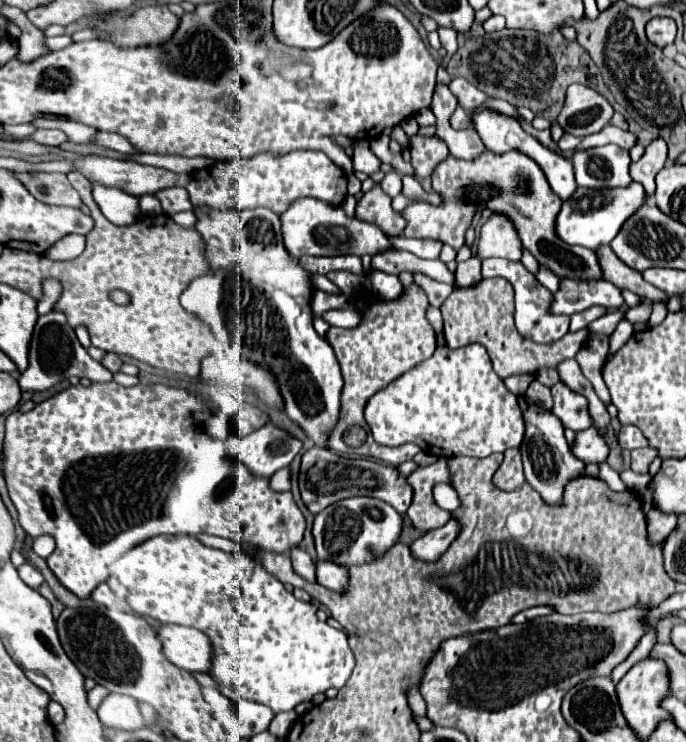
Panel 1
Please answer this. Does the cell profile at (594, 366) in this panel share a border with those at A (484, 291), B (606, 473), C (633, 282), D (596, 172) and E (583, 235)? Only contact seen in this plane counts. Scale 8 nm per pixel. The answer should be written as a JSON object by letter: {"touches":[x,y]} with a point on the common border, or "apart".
{"A":{"touches":[583,347]},"B":"apart","C":"apart","D":"apart","E":"apart"}

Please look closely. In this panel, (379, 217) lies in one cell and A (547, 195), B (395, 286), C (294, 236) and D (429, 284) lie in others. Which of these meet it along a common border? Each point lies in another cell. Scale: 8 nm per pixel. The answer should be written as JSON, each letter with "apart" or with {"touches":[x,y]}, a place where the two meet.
{"A":{"touches":[405,222]},"B":"apart","C":{"touches":[373,224]},"D":"apart"}

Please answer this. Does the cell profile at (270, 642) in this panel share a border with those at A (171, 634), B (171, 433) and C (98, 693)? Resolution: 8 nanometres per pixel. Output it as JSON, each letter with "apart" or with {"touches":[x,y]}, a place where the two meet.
{"A":{"touches":[198,630]},"B":{"touches":[138,544]},"C":"apart"}

